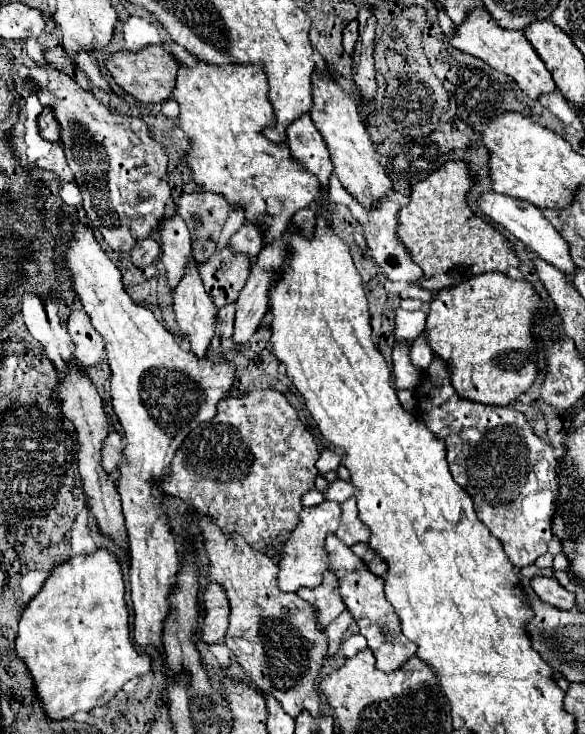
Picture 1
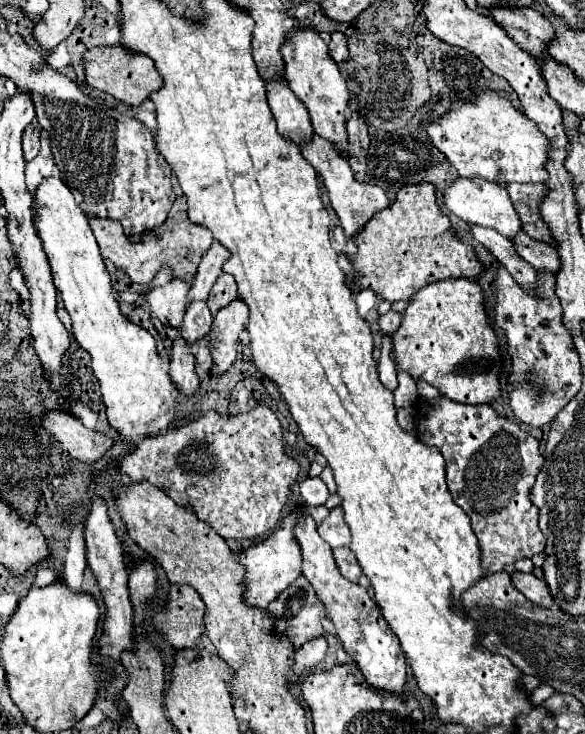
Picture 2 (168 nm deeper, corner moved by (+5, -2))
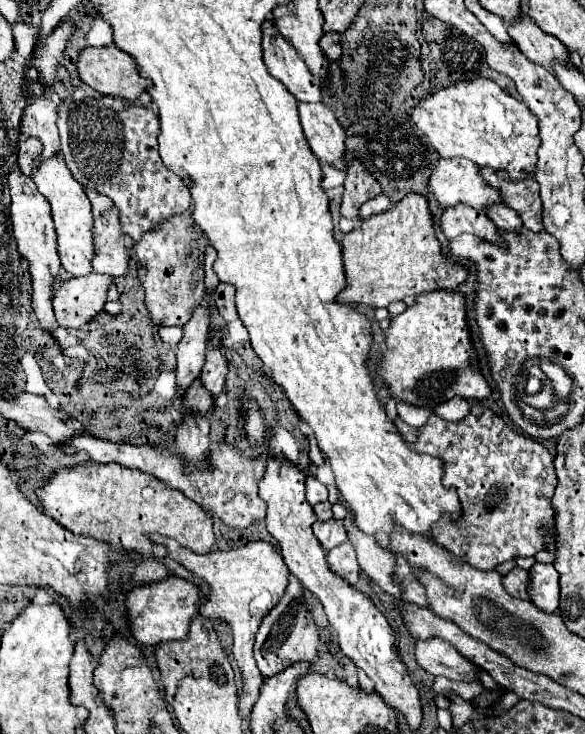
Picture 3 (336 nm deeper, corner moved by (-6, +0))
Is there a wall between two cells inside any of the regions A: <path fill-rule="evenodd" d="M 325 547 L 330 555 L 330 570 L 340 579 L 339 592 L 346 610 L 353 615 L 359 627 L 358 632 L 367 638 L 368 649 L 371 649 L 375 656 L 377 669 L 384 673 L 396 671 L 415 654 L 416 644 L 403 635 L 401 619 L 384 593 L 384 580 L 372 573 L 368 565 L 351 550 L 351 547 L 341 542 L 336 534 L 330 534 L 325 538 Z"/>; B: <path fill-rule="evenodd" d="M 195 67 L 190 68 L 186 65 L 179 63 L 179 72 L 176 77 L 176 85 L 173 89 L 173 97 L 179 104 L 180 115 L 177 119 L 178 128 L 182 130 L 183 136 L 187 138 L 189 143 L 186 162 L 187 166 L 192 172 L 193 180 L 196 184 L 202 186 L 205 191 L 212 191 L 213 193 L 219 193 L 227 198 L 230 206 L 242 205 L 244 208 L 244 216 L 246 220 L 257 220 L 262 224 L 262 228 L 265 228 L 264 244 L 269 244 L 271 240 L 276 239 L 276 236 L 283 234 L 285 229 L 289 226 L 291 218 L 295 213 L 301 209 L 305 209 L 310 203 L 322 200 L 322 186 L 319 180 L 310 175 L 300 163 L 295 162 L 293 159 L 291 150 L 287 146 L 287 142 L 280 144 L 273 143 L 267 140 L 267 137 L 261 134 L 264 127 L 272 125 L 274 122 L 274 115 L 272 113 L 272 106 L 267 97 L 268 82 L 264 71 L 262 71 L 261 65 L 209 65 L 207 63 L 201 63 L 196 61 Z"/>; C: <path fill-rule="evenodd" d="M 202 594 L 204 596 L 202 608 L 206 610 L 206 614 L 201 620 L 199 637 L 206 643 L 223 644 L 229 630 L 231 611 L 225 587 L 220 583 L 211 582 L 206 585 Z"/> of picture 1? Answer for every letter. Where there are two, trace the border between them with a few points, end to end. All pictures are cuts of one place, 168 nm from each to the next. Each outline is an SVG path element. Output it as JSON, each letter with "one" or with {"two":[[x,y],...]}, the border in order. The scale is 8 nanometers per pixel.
{"A":"one","B":"one","C":"one"}

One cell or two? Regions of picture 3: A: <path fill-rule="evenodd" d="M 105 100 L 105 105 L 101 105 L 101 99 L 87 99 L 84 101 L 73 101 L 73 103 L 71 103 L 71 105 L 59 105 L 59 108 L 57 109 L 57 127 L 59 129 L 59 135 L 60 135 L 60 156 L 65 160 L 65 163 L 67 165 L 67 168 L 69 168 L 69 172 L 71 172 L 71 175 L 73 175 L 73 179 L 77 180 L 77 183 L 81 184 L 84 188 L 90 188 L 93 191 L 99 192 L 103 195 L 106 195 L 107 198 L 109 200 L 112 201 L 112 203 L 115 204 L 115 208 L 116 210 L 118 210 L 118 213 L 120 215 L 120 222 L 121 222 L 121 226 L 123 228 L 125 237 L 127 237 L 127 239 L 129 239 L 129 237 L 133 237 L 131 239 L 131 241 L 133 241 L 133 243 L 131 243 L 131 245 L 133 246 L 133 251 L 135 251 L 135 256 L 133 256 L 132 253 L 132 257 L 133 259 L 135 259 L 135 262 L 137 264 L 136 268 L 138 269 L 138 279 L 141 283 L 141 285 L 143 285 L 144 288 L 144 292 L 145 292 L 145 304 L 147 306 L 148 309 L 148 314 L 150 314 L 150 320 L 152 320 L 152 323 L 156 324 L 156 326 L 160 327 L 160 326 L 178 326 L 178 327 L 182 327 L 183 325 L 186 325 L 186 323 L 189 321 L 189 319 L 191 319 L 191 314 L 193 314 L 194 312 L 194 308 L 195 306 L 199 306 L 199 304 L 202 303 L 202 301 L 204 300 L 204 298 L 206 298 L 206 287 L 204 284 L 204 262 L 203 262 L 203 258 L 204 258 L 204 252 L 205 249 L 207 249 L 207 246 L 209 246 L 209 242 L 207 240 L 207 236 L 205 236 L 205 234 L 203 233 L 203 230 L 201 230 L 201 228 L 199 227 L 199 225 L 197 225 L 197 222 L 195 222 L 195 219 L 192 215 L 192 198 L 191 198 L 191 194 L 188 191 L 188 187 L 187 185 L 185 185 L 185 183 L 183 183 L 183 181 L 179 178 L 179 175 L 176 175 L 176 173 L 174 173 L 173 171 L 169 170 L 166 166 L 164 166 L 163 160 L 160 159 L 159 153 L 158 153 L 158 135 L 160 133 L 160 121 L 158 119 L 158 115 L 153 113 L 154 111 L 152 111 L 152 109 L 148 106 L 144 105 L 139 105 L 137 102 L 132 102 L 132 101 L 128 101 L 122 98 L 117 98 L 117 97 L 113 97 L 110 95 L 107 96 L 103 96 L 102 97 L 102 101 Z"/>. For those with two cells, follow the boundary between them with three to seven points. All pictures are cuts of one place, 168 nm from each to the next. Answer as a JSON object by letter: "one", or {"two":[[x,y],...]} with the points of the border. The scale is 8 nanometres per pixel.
{"A":{"two":[[190,208],[179,214],[163,218],[153,228],[133,242]]}}

